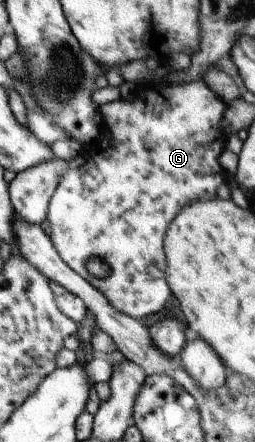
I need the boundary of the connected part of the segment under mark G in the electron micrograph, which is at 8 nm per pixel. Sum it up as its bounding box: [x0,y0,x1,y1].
[47,80,227,323]

